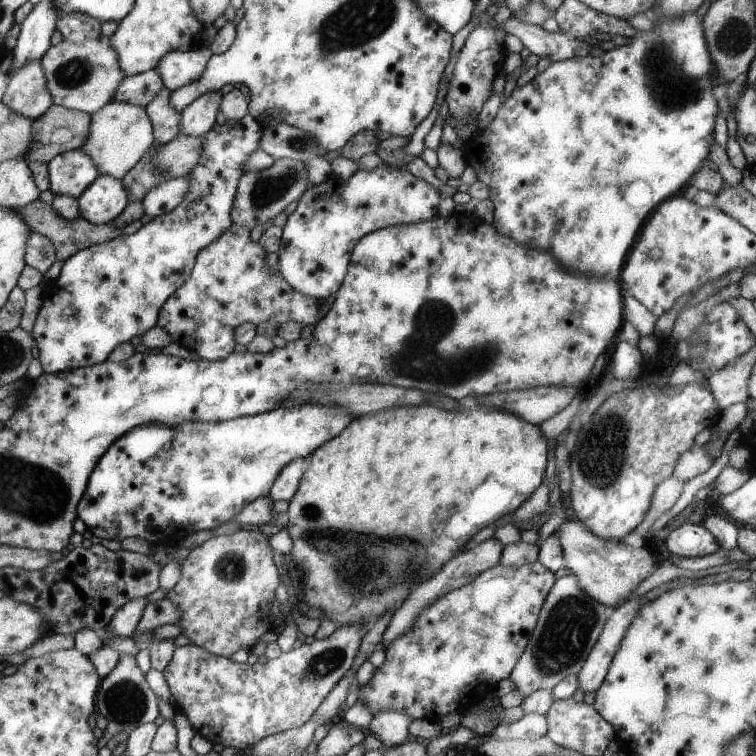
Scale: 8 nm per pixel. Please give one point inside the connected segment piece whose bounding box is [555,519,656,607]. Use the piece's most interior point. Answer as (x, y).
(608, 570)

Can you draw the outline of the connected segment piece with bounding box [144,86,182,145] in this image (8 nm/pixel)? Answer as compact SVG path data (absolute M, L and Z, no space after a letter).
M162 87L155 99L144 108L153 123L153 137L155 142L165 145L172 141L180 132L182 114L172 106L172 91Z

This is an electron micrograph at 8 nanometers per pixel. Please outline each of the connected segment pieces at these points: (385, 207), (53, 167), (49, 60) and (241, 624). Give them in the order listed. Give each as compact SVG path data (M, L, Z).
M378 166L374 170L358 169L350 178L341 179L331 175L320 184L310 185L297 202L294 212L287 216L283 227L281 244L277 253L279 273L299 293L312 298L328 298L341 288L352 264L353 250L358 241L368 233L386 226L429 221L438 217L440 194L429 182L416 178L406 167Z
M80 149L59 154L47 167L51 182L49 190L55 196L78 198L101 176L93 158Z
M106 35L96 39L84 39L79 43L63 40L52 45L41 58L41 65L53 104L86 111L91 115L113 100L118 86L125 78L119 54Z
M250 530L237 531L232 535L213 537L191 550L189 555L181 560L180 580L166 596L182 612L181 620L177 622L181 634L189 638L194 645L205 648L212 654L231 657L237 650L254 648L258 638L268 632L268 628L272 628L269 604L274 602L274 594L280 584L280 570L274 564L274 552L268 546L268 536Z

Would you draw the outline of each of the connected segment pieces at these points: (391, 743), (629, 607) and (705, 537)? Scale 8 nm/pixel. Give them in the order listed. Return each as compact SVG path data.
M388 710L376 715L368 729L382 743L380 750L386 752L411 740L409 726L413 720L407 714Z
M642 596L633 600L626 600L622 606L618 606L613 611L610 618L606 621L592 652L590 652L584 666L582 666L581 671L577 674L577 686L583 690L584 694L587 692L596 692L602 682L604 682L614 653L620 648L620 643L626 634L627 628L631 625L631 620L638 614L638 611L643 605L642 602L639 602L640 597Z
M684 523L671 531L667 548L676 557L703 557L716 553L721 545L705 525Z

